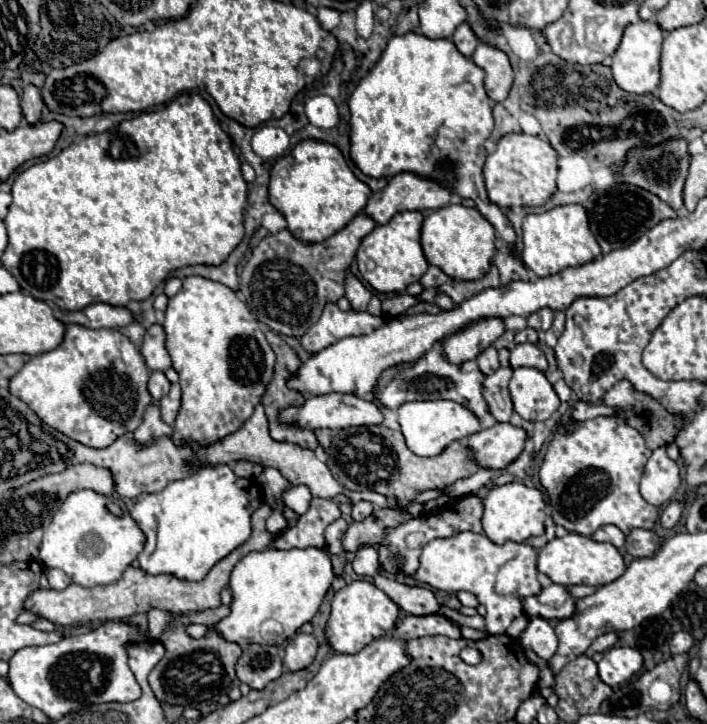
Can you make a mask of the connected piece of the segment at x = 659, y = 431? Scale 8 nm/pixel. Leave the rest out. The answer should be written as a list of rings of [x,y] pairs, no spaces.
[[[626,379],[618,381],[608,393],[604,393],[602,403],[608,405],[608,407],[612,407],[612,409],[616,409],[616,417],[618,417],[620,423],[628,423],[628,425],[636,427],[636,429],[642,433],[642,437],[644,437],[644,441],[646,441],[646,447],[652,449],[652,451],[674,443],[674,439],[676,439],[676,435],[680,433],[680,429],[682,429],[682,425],[684,425],[684,419],[686,419],[684,413],[674,415],[674,413],[666,411],[666,409],[664,409],[658,401],[654,401],[650,395],[636,391],[634,385],[632,385],[630,381],[626,381]]]

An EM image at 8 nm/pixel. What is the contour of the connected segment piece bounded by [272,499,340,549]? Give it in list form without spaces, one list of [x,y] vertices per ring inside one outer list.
[[[314,499],[308,513],[300,515],[300,521],[274,539],[276,549],[308,549],[324,547],[324,529],[340,517],[340,509],[332,499]]]

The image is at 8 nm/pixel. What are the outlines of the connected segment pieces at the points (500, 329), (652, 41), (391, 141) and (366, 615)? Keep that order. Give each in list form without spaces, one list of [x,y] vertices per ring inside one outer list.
[[[486,317],[474,321],[444,341],[444,355],[452,363],[464,363],[476,359],[486,347],[490,347],[504,333],[504,319]]]
[[[636,21],[630,23],[624,31],[624,37],[612,55],[612,75],[616,83],[628,93],[652,93],[658,87],[660,79],[660,47],[662,47],[664,31],[658,23],[652,21]]]
[[[422,33],[394,35],[376,67],[358,83],[348,101],[350,107],[350,157],[356,167],[370,177],[394,177],[402,171],[422,175],[426,179],[442,181],[458,197],[470,197],[478,211],[496,227],[498,235],[508,243],[512,255],[516,255],[516,233],[502,209],[490,203],[482,167],[486,161],[484,141],[490,137],[492,101],[484,89],[484,71],[470,59],[464,57],[452,39],[430,39]]]
[[[354,581],[340,589],[332,601],[332,613],[326,623],[326,641],[336,653],[354,655],[364,649],[370,641],[388,635],[398,619],[398,605],[380,591],[374,583],[368,581]]]

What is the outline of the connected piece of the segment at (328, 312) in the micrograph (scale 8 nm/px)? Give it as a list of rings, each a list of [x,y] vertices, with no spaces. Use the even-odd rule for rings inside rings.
[[[328,303],[320,319],[300,337],[300,345],[308,353],[316,353],[344,337],[368,335],[386,321],[388,319],[382,315],[370,315],[368,311],[340,311],[336,303]]]

